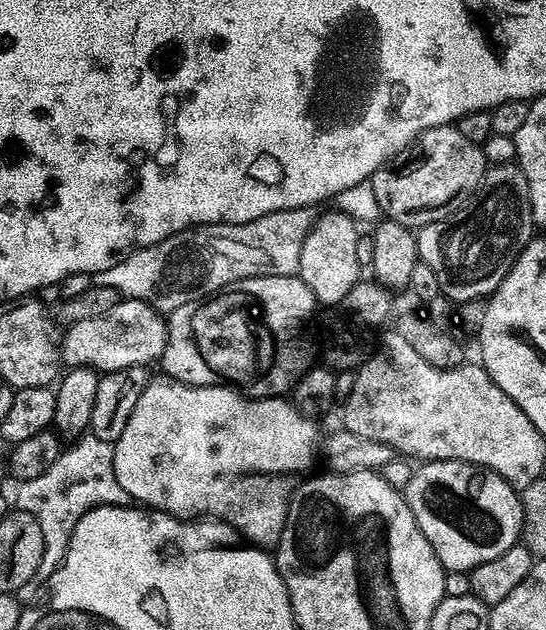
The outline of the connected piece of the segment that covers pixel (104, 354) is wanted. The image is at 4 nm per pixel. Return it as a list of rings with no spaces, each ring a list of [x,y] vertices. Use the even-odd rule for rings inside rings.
[[[122,298],[103,317],[68,324],[61,336],[61,361],[66,368],[92,367],[98,373],[144,367],[160,360],[165,352],[166,320],[162,312],[138,299]]]

